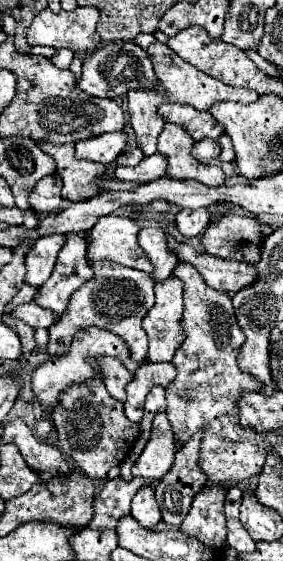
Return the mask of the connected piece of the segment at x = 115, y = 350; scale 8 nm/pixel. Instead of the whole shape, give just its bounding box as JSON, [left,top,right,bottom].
[31,329,139,413]

